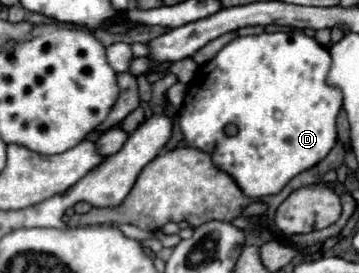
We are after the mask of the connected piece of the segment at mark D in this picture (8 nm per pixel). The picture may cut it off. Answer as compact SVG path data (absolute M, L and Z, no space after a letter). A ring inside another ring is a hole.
M303 30L233 38L213 60L199 66L195 78L189 82L185 102L177 114L187 146L211 154L217 168L231 174L247 196L261 198L277 194L293 176L319 164L337 144L335 120L343 106L343 94L337 86L327 84L329 68L329 50L315 38L309 38ZM227 124L239 128L237 136L223 134Z

